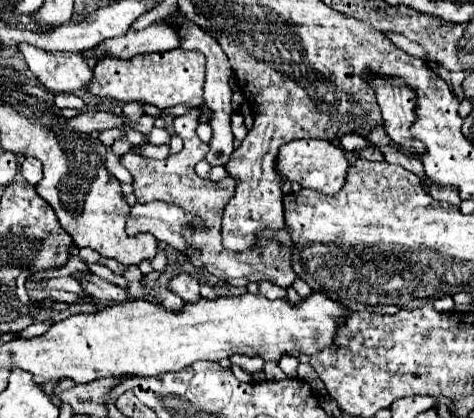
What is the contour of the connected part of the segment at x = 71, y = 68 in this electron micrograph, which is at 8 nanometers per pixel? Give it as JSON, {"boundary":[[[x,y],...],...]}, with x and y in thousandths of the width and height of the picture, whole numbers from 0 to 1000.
{"boundary":[[[46,108],[46,132],[63,170],[110,222],[165,222],[194,189],[194,170],[169,127],[89,122]]]}

